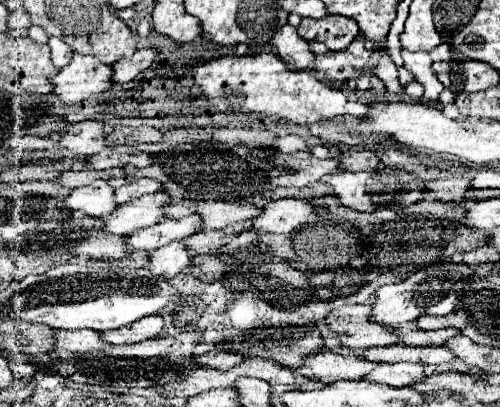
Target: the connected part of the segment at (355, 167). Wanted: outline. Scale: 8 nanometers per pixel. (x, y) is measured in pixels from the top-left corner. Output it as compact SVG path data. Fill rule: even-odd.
M346 149L342 151L340 163L342 163L342 169L346 171L370 171L378 167L380 159L370 149Z

